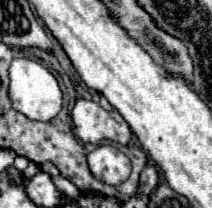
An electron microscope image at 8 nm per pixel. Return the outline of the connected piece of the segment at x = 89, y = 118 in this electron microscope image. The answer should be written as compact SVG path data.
M77 99L71 111L75 133L83 143L99 143L103 139L127 145L131 129L125 119L113 109L105 111L99 103L89 99Z

